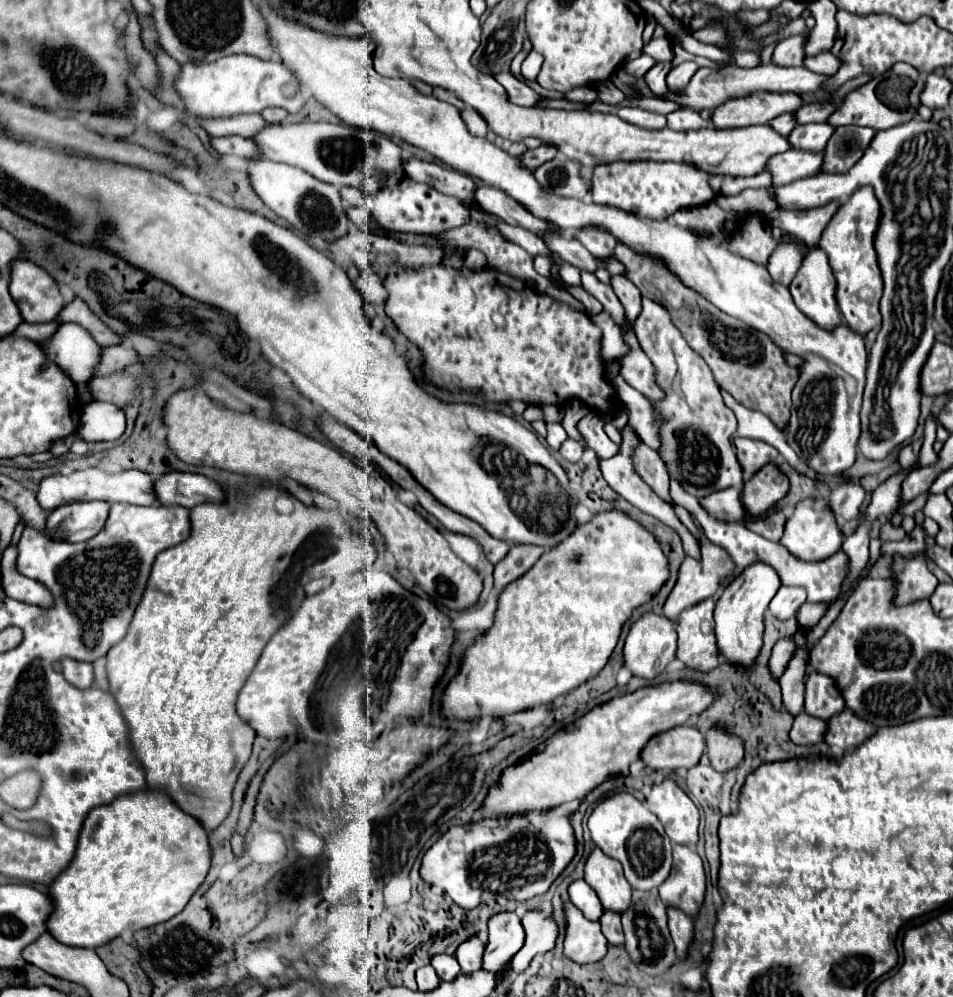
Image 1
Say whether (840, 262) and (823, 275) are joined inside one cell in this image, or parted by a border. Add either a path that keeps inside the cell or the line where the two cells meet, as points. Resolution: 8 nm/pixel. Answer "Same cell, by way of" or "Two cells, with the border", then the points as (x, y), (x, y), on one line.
Two cells, with the border (818, 247), (821, 247), (827, 253), (829, 264), (833, 269), (837, 283), (836, 299), (846, 325)

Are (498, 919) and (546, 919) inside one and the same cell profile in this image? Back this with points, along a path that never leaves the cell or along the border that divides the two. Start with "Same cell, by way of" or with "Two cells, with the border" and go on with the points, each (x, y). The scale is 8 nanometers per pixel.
Two cells, with the border (506, 975), (508, 971), (511, 970), (513, 956), (517, 955), (517, 952), (521, 950), (522, 945), (524, 944), (525, 931), (522, 927), (520, 918)

